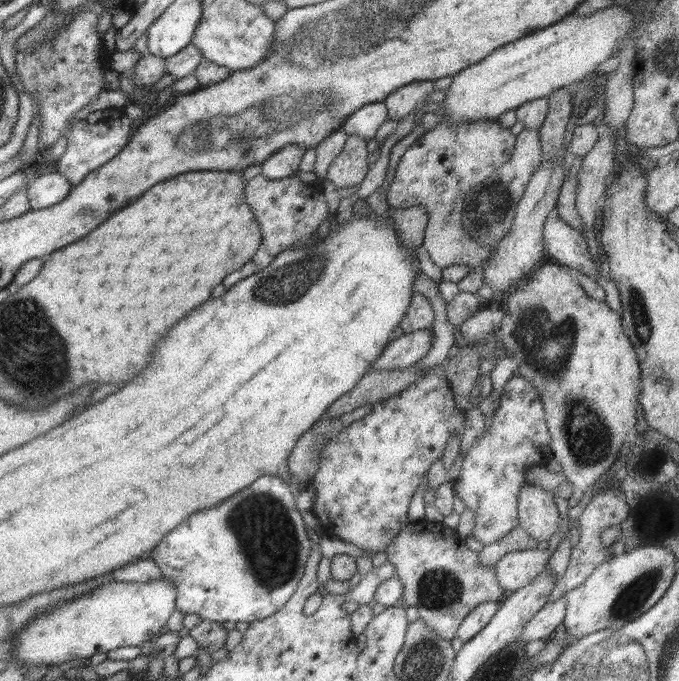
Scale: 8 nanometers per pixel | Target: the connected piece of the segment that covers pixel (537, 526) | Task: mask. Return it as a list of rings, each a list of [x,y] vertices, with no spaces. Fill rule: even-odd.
[[[525,483],[518,491],[518,526],[536,542],[548,541],[558,530],[562,508],[561,501],[554,499],[552,492]]]

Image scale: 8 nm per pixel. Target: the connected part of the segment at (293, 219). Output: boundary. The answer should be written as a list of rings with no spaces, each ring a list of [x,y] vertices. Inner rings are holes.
[[[259,173],[245,183],[245,198],[259,223],[260,243],[251,260],[237,270],[239,276],[229,274],[223,280],[225,288],[231,288],[247,276],[263,270],[280,252],[304,246],[314,238],[313,232],[320,232],[332,220],[321,187],[316,183],[304,183],[295,174],[270,179]]]

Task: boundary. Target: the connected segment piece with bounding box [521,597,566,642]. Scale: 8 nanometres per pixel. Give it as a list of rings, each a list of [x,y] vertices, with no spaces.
[[[561,597],[544,604],[544,607],[536,612],[530,621],[523,627],[521,639],[524,642],[539,639],[550,639],[553,630],[561,624],[566,611],[566,600]]]

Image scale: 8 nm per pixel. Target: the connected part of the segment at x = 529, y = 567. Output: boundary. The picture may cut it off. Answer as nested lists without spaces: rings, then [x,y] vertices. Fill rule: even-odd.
[[[536,548],[505,554],[493,566],[499,586],[507,593],[525,586],[546,566],[551,554],[547,549]]]

